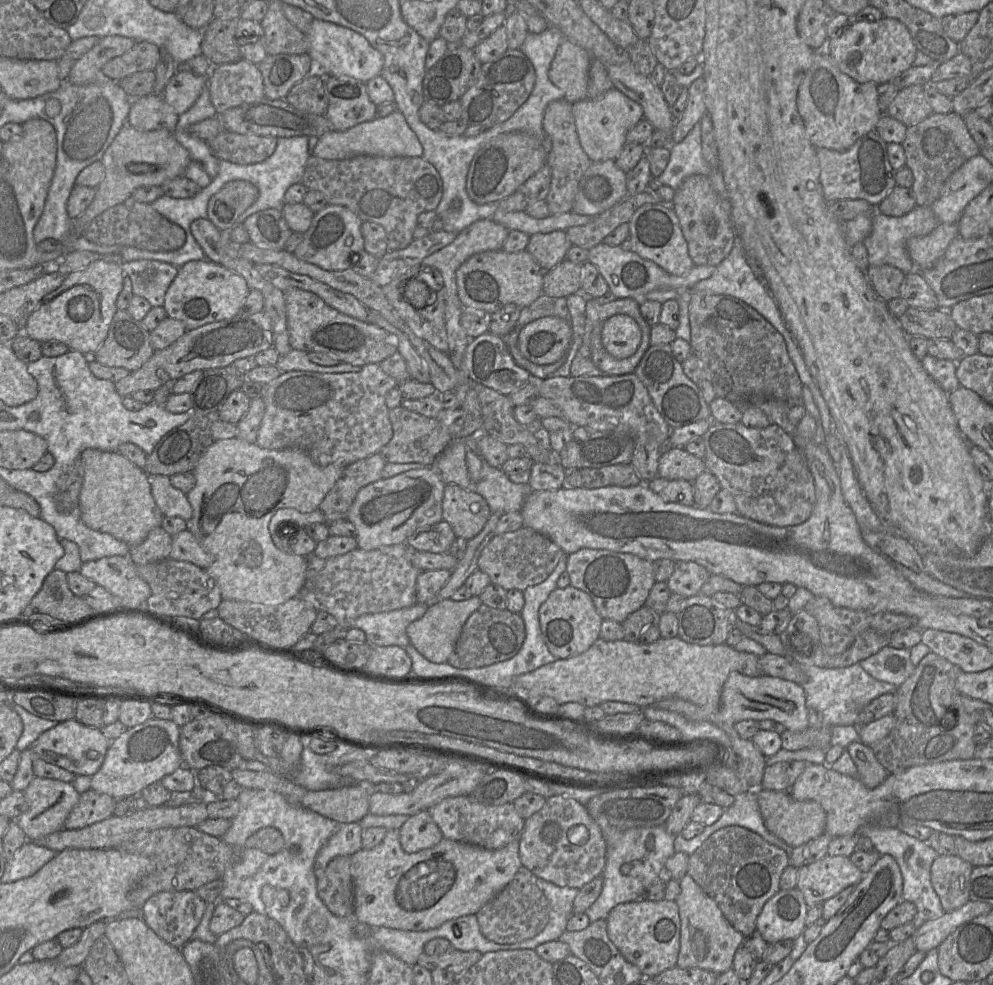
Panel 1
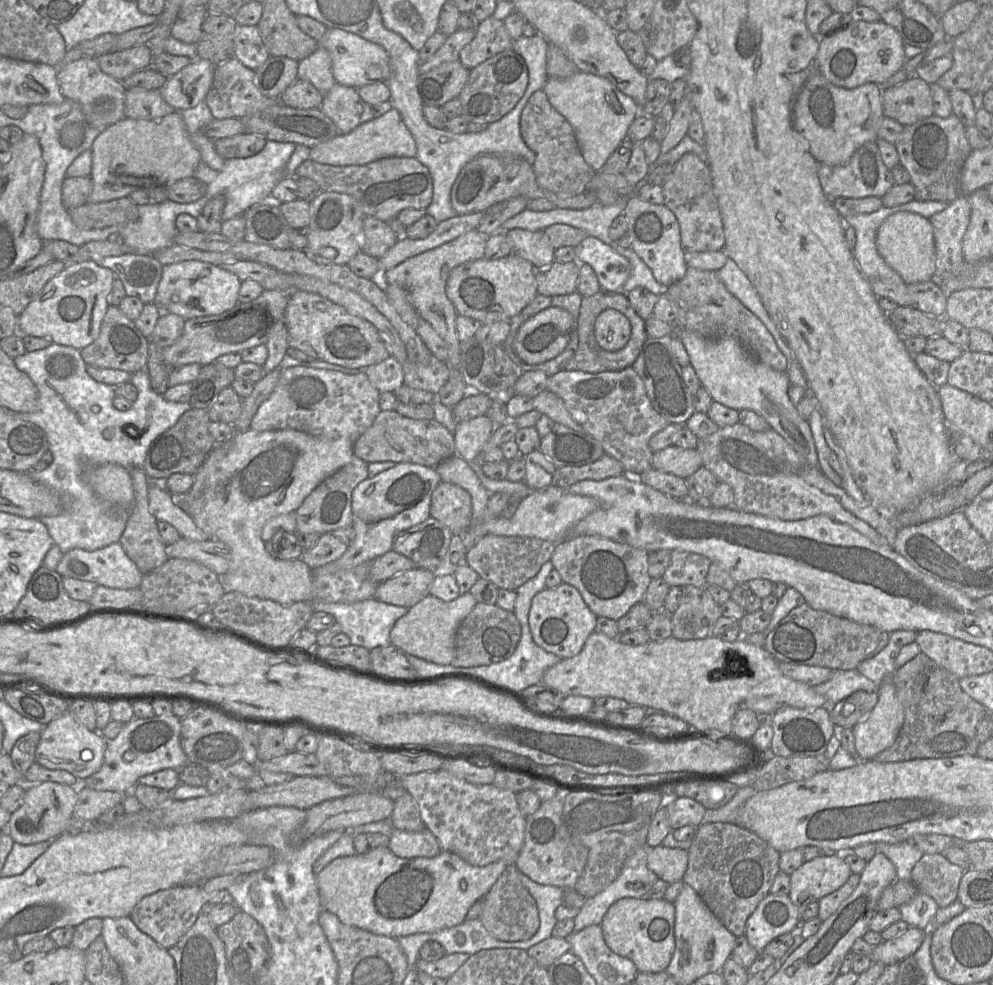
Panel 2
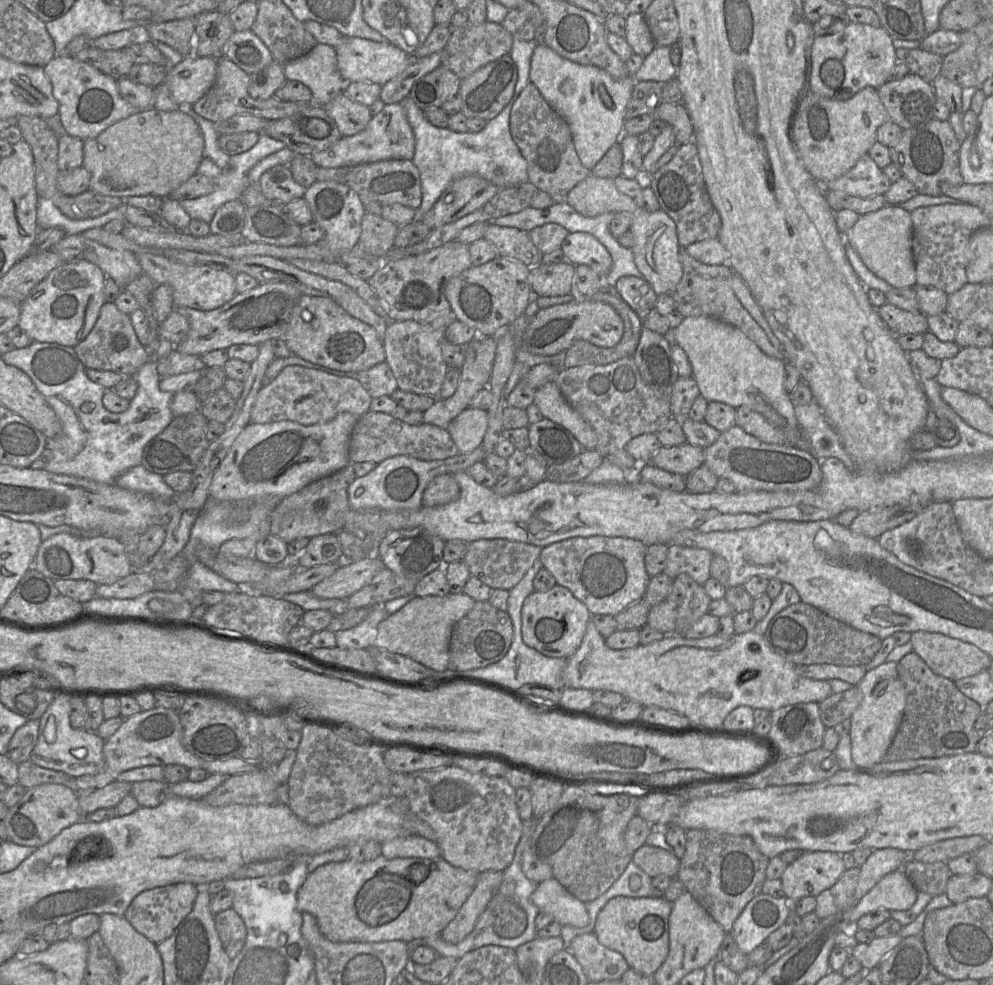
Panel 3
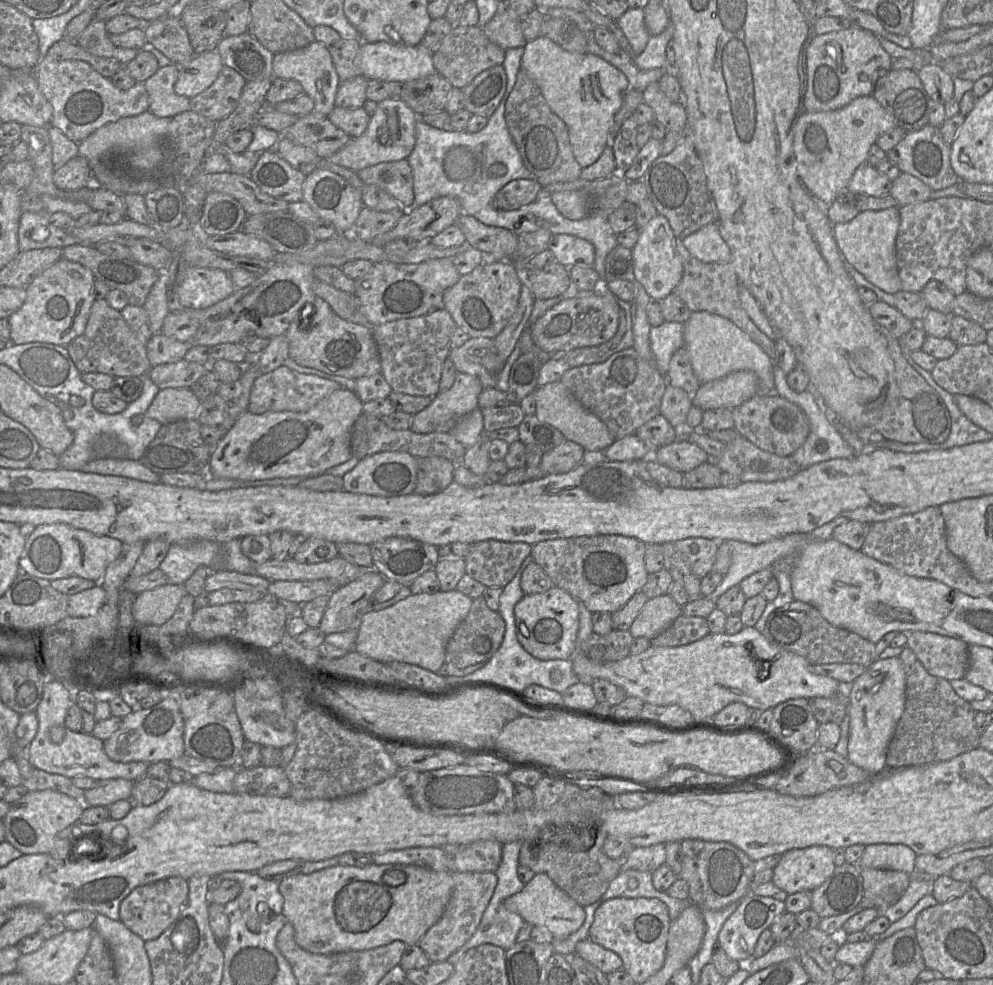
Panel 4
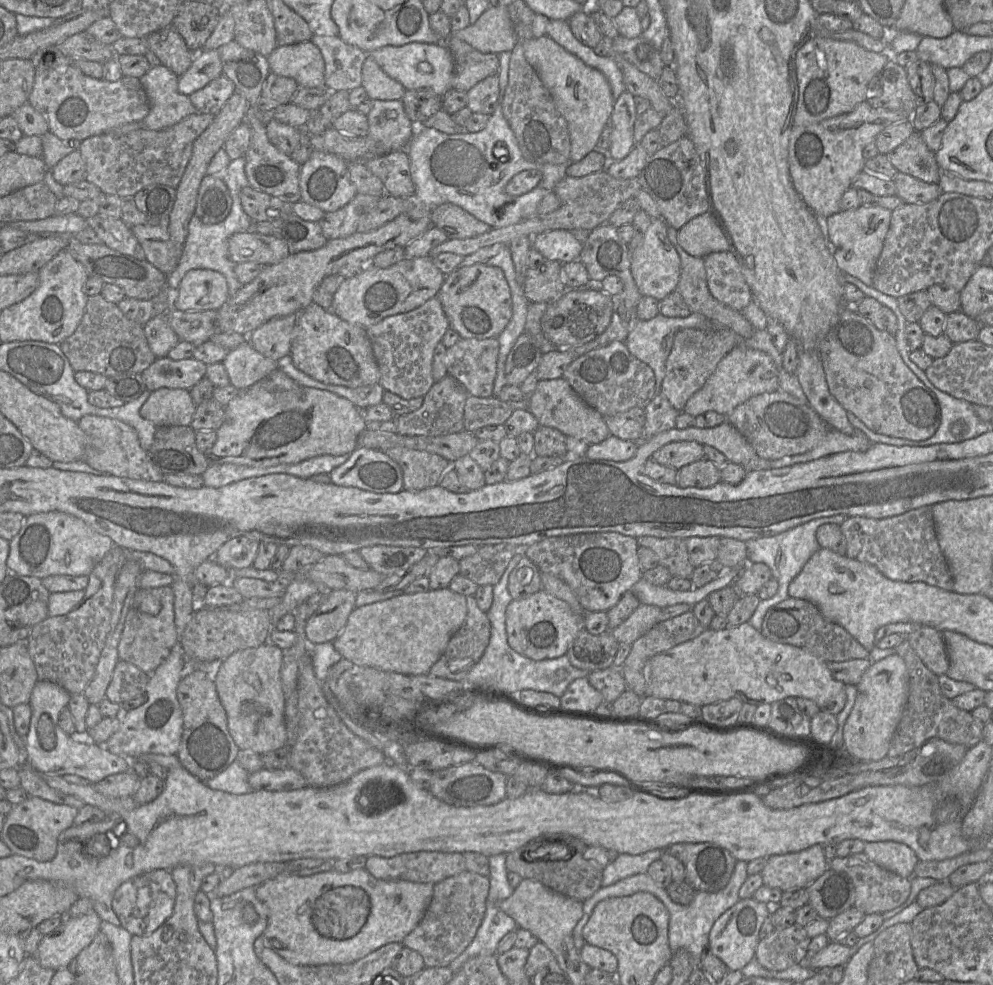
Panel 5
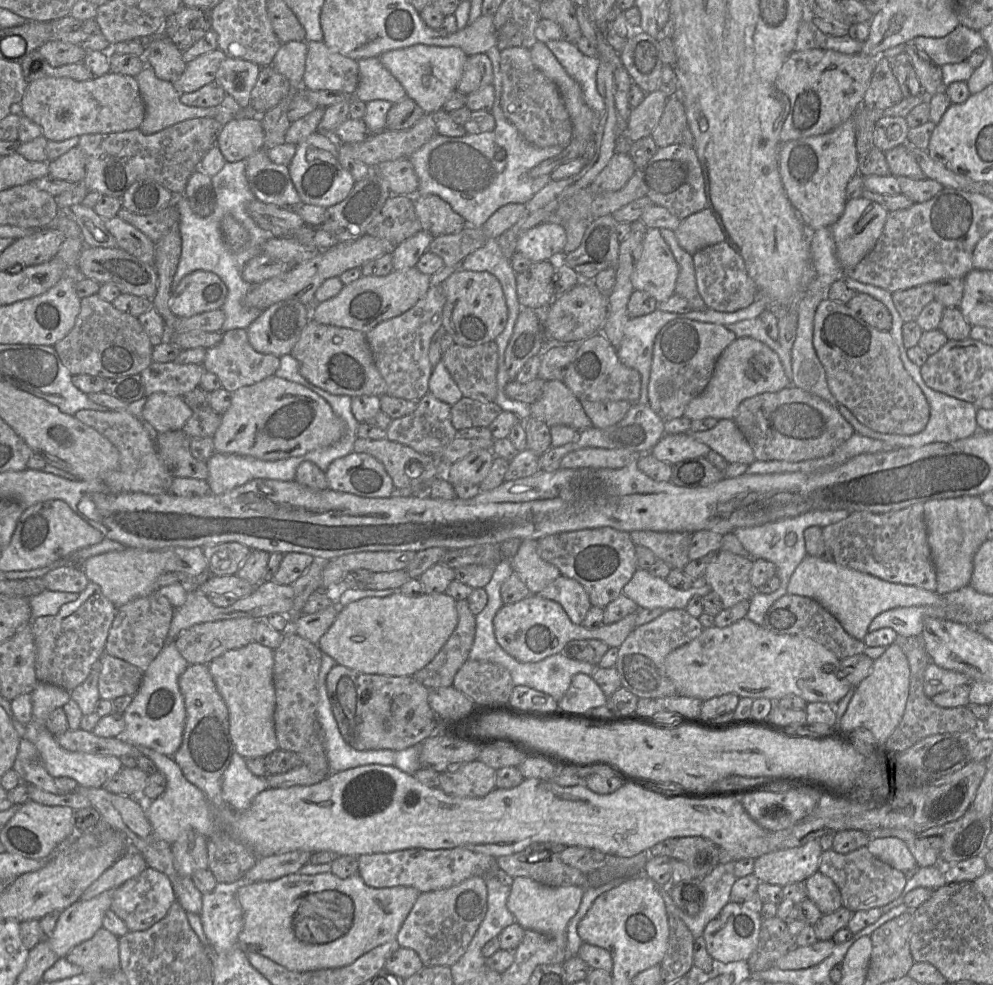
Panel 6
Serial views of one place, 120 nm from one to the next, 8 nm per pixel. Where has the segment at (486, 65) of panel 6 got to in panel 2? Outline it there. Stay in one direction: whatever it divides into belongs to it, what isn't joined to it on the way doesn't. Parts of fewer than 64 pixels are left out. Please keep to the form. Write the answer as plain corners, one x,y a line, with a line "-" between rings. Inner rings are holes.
493,17
478,23
476,34
459,53
458,60
472,70
487,59
513,49
514,41
508,35
504,22

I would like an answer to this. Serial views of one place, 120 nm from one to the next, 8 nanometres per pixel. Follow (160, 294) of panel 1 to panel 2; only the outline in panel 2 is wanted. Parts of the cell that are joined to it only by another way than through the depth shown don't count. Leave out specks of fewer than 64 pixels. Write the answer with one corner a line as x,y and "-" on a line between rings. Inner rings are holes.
124,253
115,256
93,256
93,260
102,267
110,269
115,278
120,279
126,292
126,296
137,297
143,304
153,303
157,288
162,276
163,264
153,255

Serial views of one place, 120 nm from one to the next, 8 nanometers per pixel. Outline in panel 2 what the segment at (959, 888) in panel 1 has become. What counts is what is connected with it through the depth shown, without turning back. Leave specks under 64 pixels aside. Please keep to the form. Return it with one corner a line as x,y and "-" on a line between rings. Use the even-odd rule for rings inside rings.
941,853
924,854
911,871
911,882
918,892
932,897
939,907
947,907
957,900
964,872

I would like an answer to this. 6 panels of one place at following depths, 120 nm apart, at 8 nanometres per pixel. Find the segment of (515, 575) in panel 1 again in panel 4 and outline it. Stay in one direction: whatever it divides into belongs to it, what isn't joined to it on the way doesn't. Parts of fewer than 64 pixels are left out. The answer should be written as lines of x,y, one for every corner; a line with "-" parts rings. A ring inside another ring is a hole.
498,540
476,542
471,545
470,552
464,558
465,572
486,587
504,588
514,578
525,558
531,555
531,549
532,545
524,542
503,542

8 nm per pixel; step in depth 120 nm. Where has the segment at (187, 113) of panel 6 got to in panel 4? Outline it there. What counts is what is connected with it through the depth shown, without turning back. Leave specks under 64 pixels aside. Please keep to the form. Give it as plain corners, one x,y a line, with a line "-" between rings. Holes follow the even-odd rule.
170,64
160,67
143,82
149,97
149,111
155,116
172,118
189,110
190,99
174,91
178,76
179,66

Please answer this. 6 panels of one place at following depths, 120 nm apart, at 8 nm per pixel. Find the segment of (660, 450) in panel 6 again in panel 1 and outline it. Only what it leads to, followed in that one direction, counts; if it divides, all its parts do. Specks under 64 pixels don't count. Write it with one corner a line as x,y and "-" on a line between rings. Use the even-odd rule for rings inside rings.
668,447
659,458
658,476
666,479
693,482
705,470
704,460
684,447

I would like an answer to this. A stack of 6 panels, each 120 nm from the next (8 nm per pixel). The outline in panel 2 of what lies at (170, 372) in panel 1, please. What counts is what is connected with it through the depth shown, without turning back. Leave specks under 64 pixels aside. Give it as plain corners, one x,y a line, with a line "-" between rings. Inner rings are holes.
265,290
251,302
238,302
233,308
218,315
200,316
187,319
180,338
162,351
166,365
179,367
198,363
214,363
216,358
227,353
240,351
266,344
272,328
278,322
285,321
285,311
290,292

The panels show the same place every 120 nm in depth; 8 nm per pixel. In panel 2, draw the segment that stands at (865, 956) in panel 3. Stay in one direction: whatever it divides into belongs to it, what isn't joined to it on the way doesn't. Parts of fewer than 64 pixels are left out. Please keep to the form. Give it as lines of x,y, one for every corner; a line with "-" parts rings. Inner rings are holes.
910,927
903,934
889,940
883,940
874,946
869,958
872,962
880,962
885,965
899,963
902,959
913,956
924,938
924,929

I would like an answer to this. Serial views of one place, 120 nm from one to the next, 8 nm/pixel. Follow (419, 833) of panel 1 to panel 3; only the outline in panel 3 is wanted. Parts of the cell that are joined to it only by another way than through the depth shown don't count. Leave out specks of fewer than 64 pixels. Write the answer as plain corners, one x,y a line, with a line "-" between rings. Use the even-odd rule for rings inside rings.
406,835
381,843
381,855
386,859
441,857
439,846
418,835

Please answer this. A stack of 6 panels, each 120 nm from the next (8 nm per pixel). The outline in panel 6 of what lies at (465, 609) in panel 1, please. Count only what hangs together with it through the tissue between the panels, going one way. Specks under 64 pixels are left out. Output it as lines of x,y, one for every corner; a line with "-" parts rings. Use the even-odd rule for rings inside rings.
397,591
386,597
365,597
340,607
337,617
317,646
337,664
365,674
413,676
429,664
447,642
458,623
456,600
444,593
406,596

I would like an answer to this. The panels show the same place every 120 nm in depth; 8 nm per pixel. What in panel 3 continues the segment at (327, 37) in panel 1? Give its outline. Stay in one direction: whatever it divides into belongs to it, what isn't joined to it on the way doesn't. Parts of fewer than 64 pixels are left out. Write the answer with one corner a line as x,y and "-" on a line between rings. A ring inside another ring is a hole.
345,37
334,49
338,70
346,83
361,81
384,85
401,74
414,61
413,56
389,42
374,42
358,37

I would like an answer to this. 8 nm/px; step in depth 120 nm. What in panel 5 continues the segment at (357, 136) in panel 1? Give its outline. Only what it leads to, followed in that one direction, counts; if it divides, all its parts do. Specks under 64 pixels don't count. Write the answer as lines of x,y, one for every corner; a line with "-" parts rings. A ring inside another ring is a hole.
373,100
367,115
368,136
385,148
385,153
406,150
417,126
408,118
401,100

